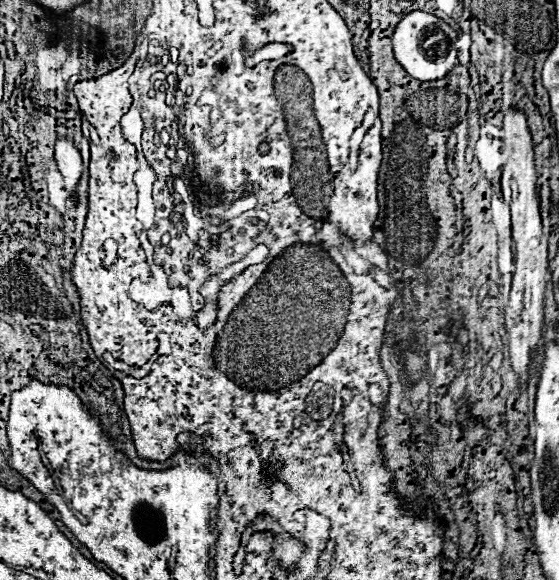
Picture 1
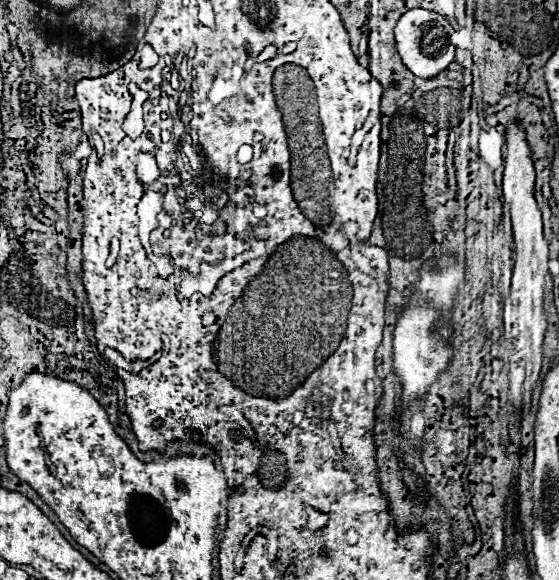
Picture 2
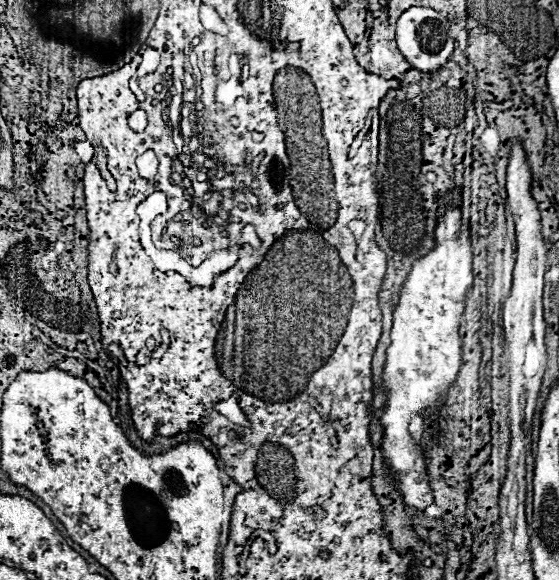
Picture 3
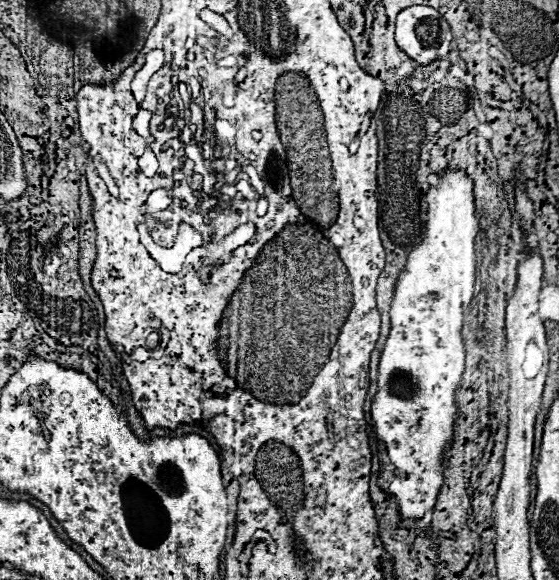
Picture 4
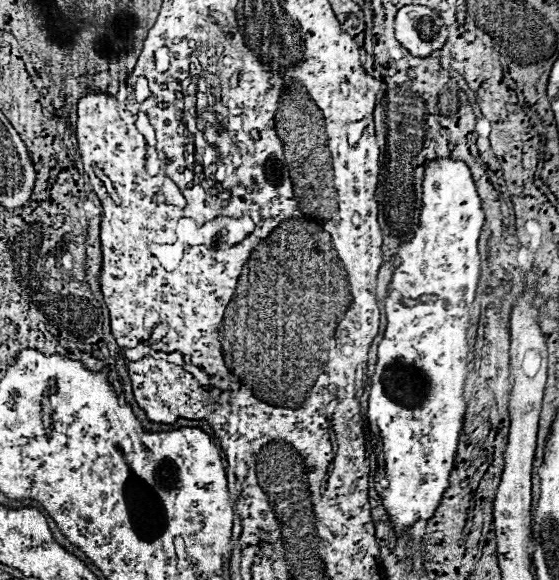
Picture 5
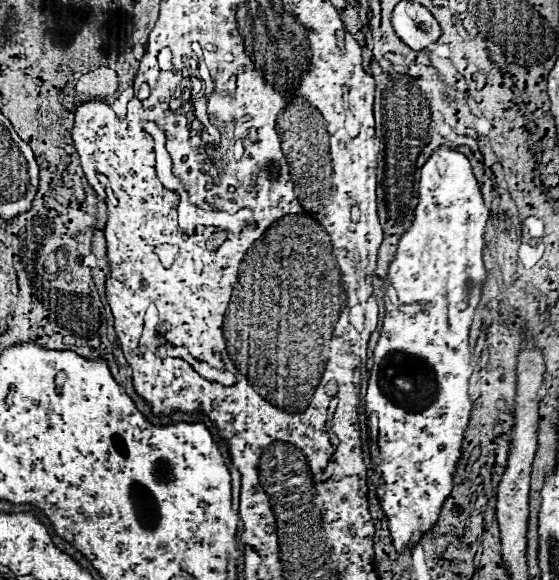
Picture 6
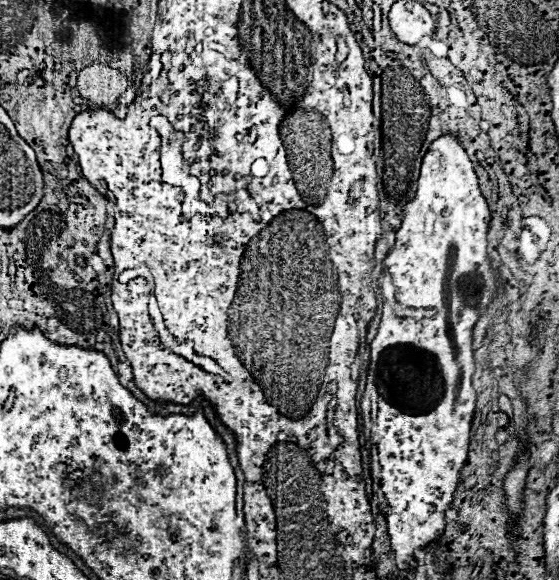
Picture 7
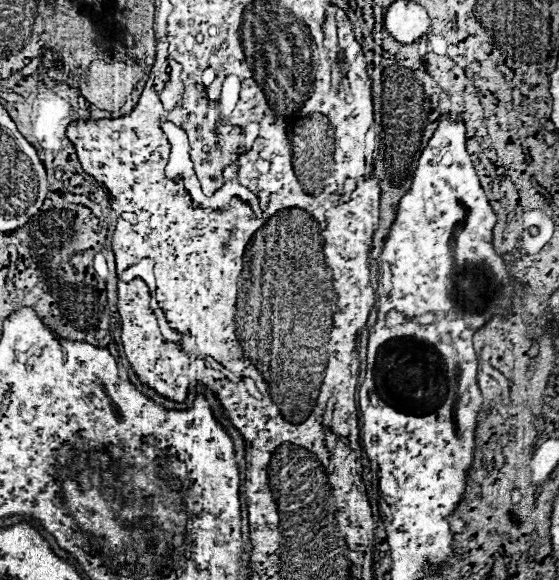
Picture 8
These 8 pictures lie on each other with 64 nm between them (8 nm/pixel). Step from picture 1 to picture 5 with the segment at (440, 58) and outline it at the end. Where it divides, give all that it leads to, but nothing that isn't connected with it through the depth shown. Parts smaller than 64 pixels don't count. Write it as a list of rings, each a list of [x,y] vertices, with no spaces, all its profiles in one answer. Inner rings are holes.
[[[402,6],[396,14],[396,40],[416,58],[426,58],[444,48],[448,30],[436,10],[428,6]]]

